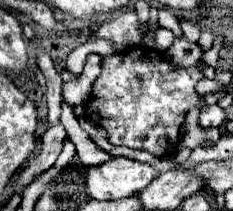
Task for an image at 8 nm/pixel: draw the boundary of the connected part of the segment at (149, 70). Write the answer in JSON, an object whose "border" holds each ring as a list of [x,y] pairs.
{"border":[[[134,46],[134,48],[128,48],[124,52],[112,54],[112,56],[104,56],[102,58],[102,74],[96,78],[90,100],[86,102],[86,110],[90,110],[88,118],[94,120],[96,124],[100,124],[102,128],[106,128],[108,138],[114,146],[140,148],[140,150],[146,150],[160,158],[160,156],[176,150],[176,142],[180,136],[180,128],[186,120],[186,114],[192,108],[198,108],[200,112],[204,112],[208,108],[202,102],[204,96],[196,92],[196,84],[202,78],[204,78],[202,64],[182,68],[182,66],[174,64],[172,60],[168,60],[164,54],[150,50],[146,46]]]}

